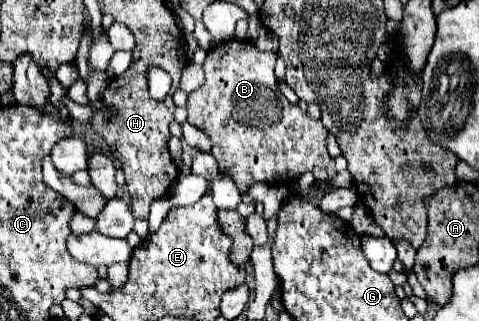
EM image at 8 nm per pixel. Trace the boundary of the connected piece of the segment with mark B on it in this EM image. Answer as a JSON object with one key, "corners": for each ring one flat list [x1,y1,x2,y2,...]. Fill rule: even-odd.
{"corners":[[224,41,208,51,204,61,206,83,188,95,188,123,196,125,210,137,212,155,220,169,232,175,240,193,246,193,246,189,254,183,282,183,286,179,296,179,314,167,328,167,330,163,330,155,326,151,328,129,322,121,312,119,306,111,294,107,282,93,278,93,274,63,276,53,260,51,250,41]]}

